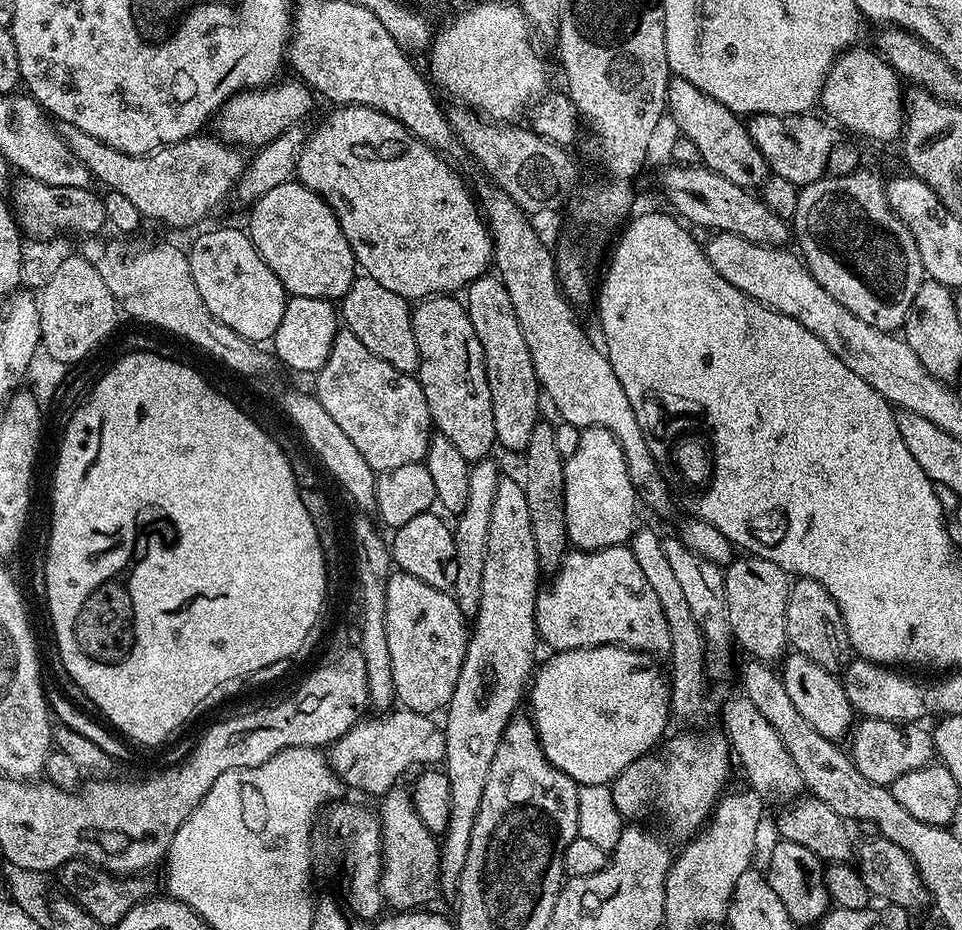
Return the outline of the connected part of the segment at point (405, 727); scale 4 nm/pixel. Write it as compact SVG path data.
M398 708L376 716L361 719L346 735L336 740L329 749L328 757L332 769L347 787L349 785L380 798L397 785L397 779L408 767L443 763L445 736L437 721L435 724L434 718L427 713Z

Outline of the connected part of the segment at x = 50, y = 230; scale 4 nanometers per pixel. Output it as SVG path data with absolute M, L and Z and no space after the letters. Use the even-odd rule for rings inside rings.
M20 178L20 181L16 184L16 201L13 199L10 207L15 215L17 224L27 235L29 232L29 237L35 238L37 241L51 240L61 234L70 234L66 232L85 232L83 234L85 237L92 238L97 234L103 233L100 231L106 228L108 224L104 197L99 191L97 193L92 191L91 187L62 186L59 188L58 186L50 186L46 182Z

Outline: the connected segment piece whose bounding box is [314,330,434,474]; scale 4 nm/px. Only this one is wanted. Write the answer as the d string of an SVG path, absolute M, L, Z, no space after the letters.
M337 331L334 346L330 350L330 358L315 373L316 388L314 394L322 402L326 414L342 426L342 431L354 446L366 458L366 462L378 474L386 470L394 470L394 466L418 464L423 461L428 452L428 441L434 432L434 425L430 418L430 410L426 406L426 394L422 394L422 386L415 375L394 370L390 362L382 362L350 331Z

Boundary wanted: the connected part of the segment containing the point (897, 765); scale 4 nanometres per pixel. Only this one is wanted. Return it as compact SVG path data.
M861 719L850 736L850 755L858 774L875 784L890 786L895 780L902 778L902 774L910 774L910 770L925 768L933 763L934 736L924 726L920 722Z

